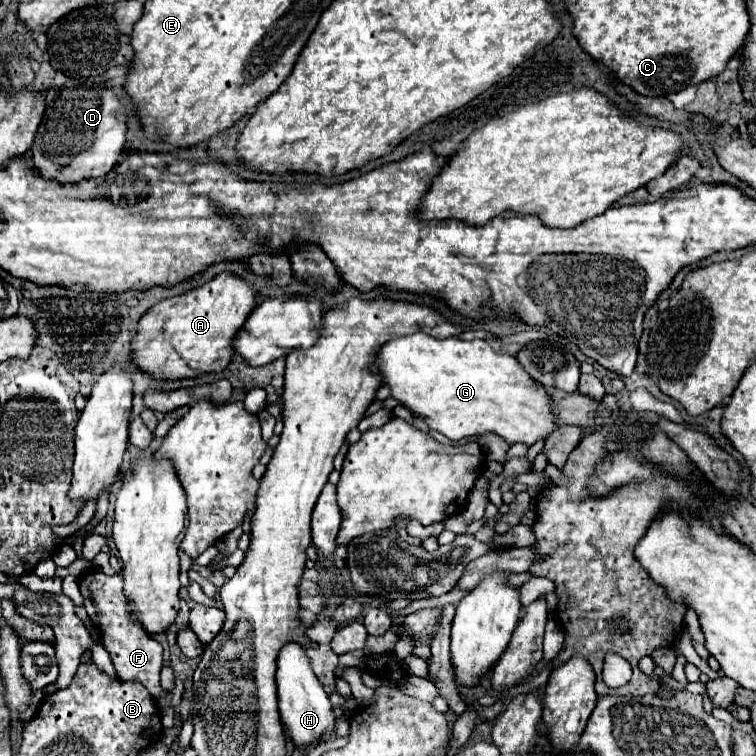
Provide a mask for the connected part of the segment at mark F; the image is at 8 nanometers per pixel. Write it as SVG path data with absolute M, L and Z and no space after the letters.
M102 571L84 573L80 577L80 593L84 597L84 607L88 611L88 617L100 629L102 645L110 653L110 659L112 659L112 665L116 669L118 679L120 681L136 679L152 693L152 697L158 699L158 695L164 693L164 689L160 687L162 645L158 641L150 639L140 629L140 625L132 619L132 613L128 609L128 601L122 593L122 577L120 575L110 577L110 575L104 575Z

